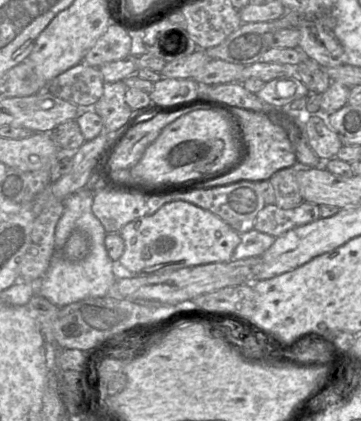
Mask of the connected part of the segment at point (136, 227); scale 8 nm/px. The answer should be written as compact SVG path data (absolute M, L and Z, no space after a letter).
M185 201L167 203L153 215L146 215L126 224L119 234L124 240L125 248L118 261L134 276L230 262L241 241L241 235L221 218Z

